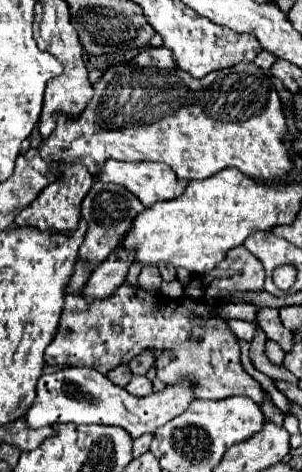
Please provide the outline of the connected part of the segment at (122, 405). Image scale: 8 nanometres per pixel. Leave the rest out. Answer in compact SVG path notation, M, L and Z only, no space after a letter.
M66 368L60 372L40 376L36 402L30 406L26 414L26 422L30 428L40 428L46 424L68 424L68 422L120 426L132 438L138 438L146 432L154 434L156 428L180 416L192 400L194 396L188 380L176 386L168 386L158 394L136 398L128 394L124 388L114 386L106 376L94 372L94 368Z

